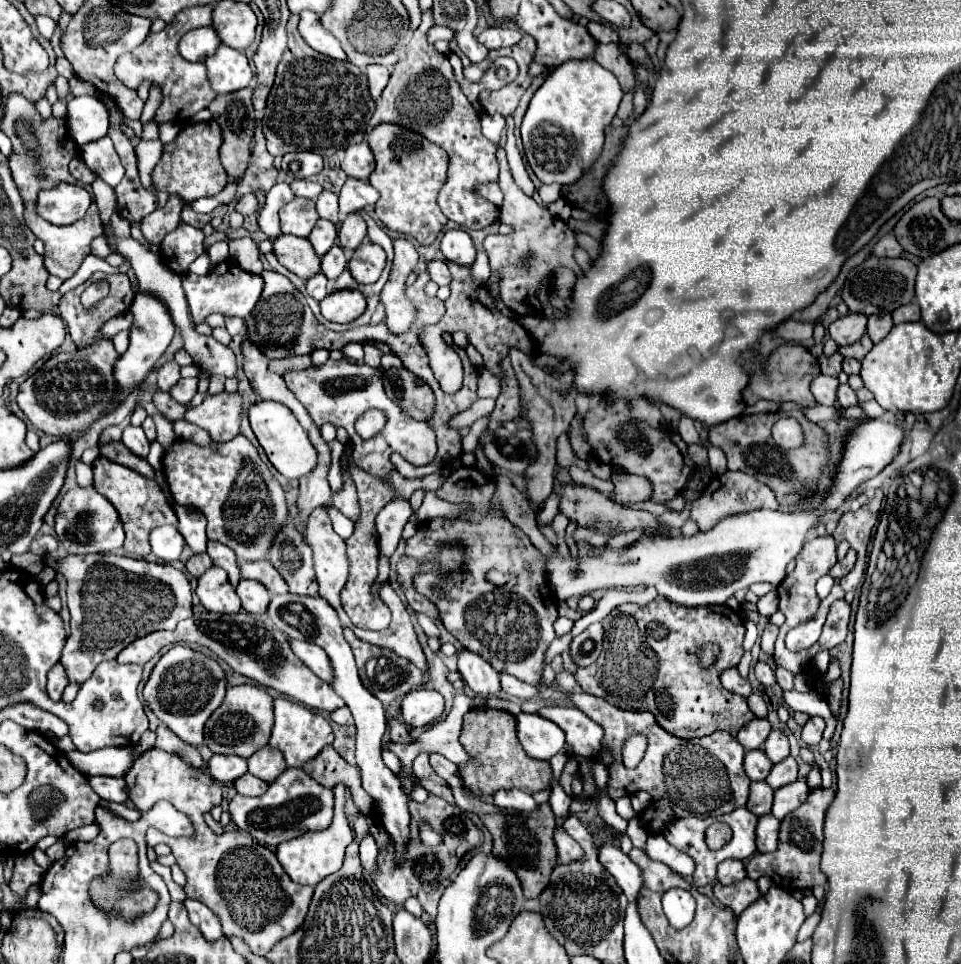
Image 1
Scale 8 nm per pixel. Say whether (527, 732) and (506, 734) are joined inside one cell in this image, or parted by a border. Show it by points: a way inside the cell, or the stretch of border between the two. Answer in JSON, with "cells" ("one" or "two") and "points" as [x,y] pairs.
{"cells":"two","points":[[516,717],[517,735],[520,744],[524,749],[524,752],[526,752],[528,756],[531,756],[536,760],[548,761]]}

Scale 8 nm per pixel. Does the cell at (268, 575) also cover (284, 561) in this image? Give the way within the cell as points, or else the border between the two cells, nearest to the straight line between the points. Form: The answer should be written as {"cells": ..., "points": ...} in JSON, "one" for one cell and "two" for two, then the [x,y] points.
{"cells":"two","points":[[267,559],[274,565],[274,568],[278,569],[282,578],[287,582],[289,593]]}

